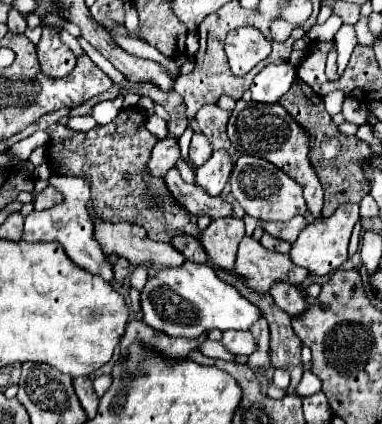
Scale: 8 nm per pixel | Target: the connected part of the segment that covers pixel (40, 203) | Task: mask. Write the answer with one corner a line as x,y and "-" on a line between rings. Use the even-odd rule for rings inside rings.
47,186
45,190
41,190
37,194
37,210
55,206
57,202
61,202
61,192
57,192
57,188
53,188
53,186

